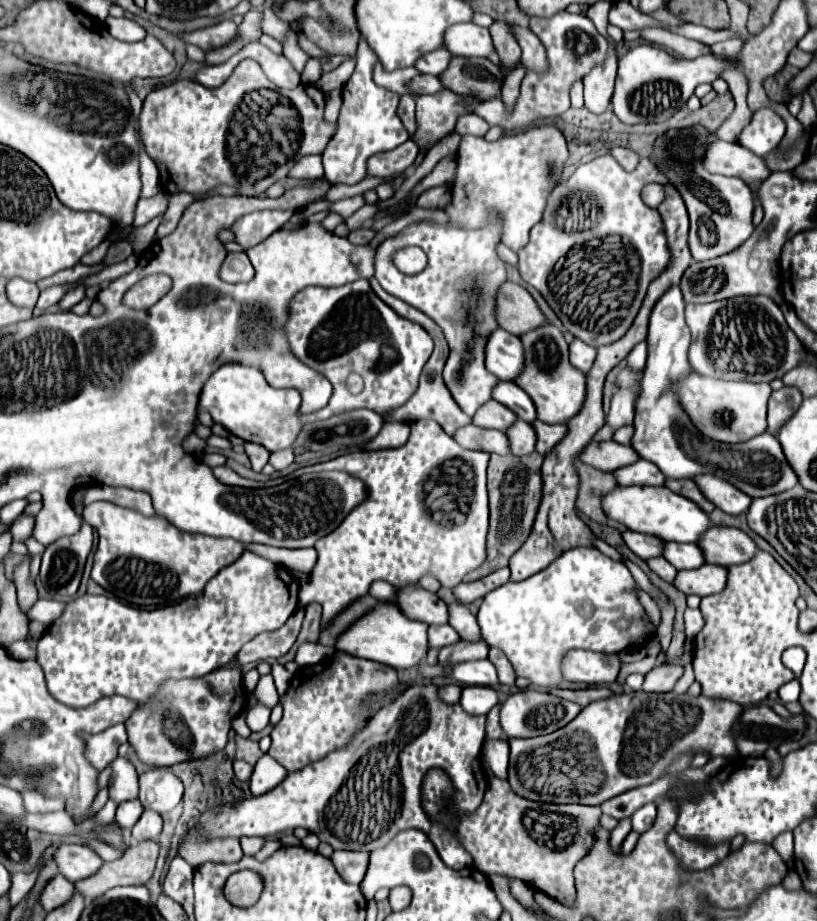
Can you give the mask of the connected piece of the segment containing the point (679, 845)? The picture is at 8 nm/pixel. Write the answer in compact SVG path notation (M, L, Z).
M676 831L668 833L666 843L668 843L668 849L674 853L674 857L678 859L680 867L686 871L710 869L712 865L720 863L728 855L728 843L722 843L720 847L706 849L704 845L682 839Z

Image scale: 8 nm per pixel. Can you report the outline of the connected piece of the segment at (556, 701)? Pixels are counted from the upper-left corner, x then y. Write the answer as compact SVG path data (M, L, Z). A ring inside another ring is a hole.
M526 689L526 691L518 691L512 693L504 705L500 707L500 727L504 729L504 733L512 739L512 737L538 737L538 735L548 735L554 733L556 729L568 725L578 713L580 713L580 705L572 703L572 701L564 701L552 693L546 691L534 691L534 689Z

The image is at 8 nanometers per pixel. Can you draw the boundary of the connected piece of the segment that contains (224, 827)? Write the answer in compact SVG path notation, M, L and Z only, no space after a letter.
M418 683L408 687L400 699L382 707L380 713L362 729L348 747L338 749L336 753L328 753L328 757L316 761L316 765L304 767L300 773L288 773L288 777L268 791L266 795L244 799L238 803L216 805L208 809L190 831L198 831L204 839L222 839L222 837L270 837L286 829L304 827L310 833L318 835L320 841L332 845L332 849L344 851L366 851L372 853L388 845L400 831L404 829L420 829L434 843L440 859L450 869L464 869L472 865L472 857L468 851L460 847L456 837L448 833L438 823L432 823L420 805L420 789L422 779L428 769L440 767L444 769L454 783L454 807L460 813L472 813L480 803L488 787L488 773L482 767L480 753L486 739L486 715L474 716L464 713L460 705L446 705L436 695L438 687L432 683Z

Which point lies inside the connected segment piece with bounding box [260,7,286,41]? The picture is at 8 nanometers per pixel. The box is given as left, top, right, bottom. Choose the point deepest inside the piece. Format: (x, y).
(271, 24)

